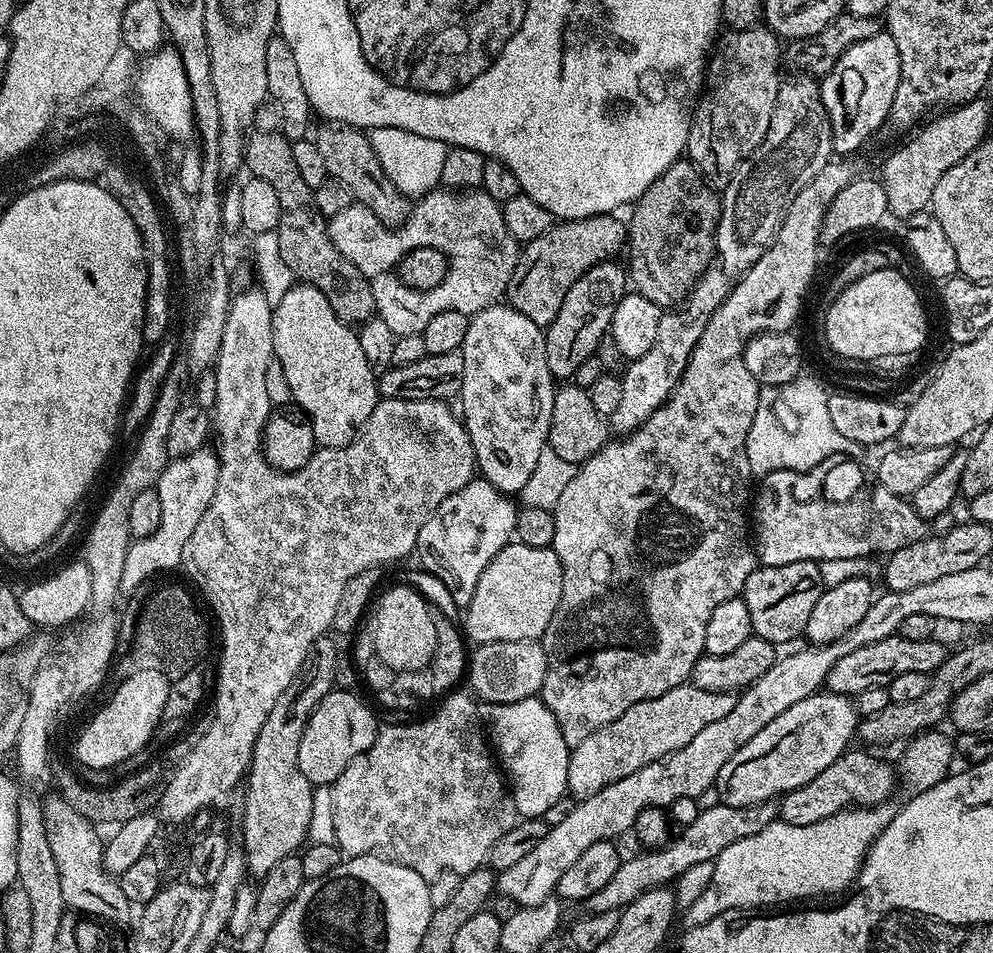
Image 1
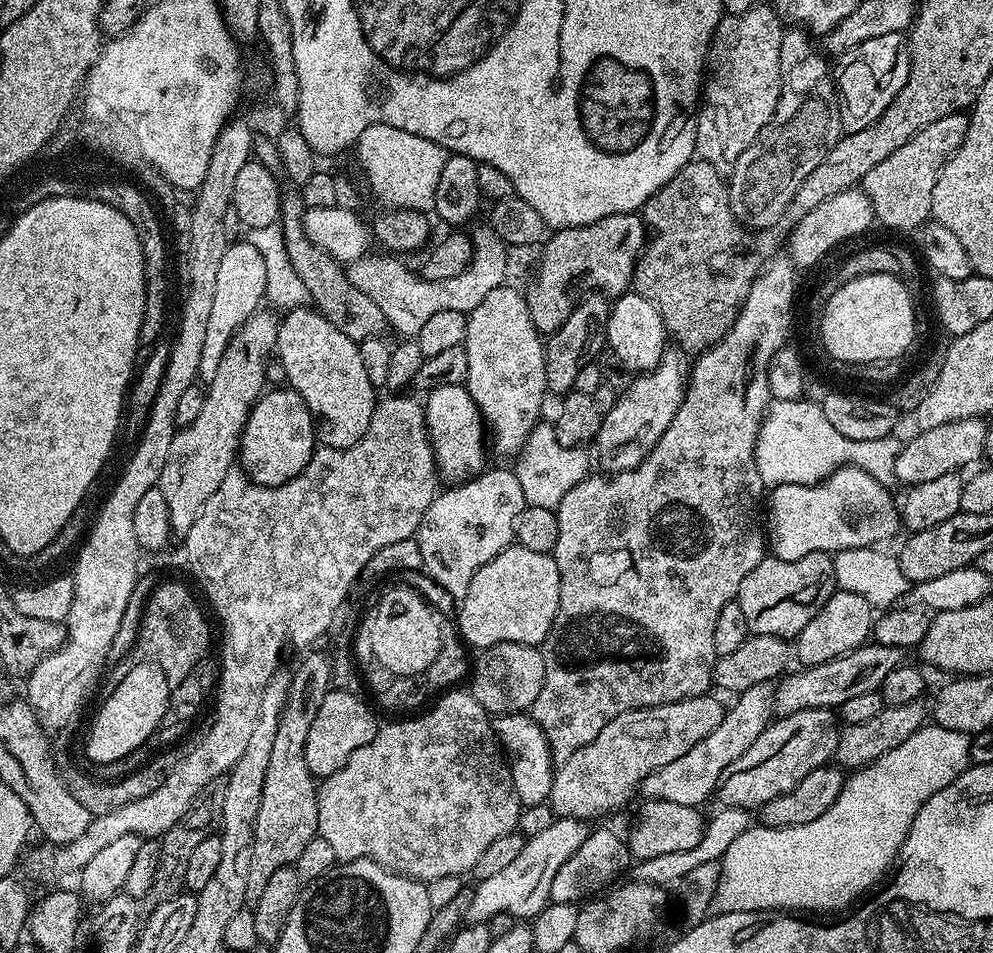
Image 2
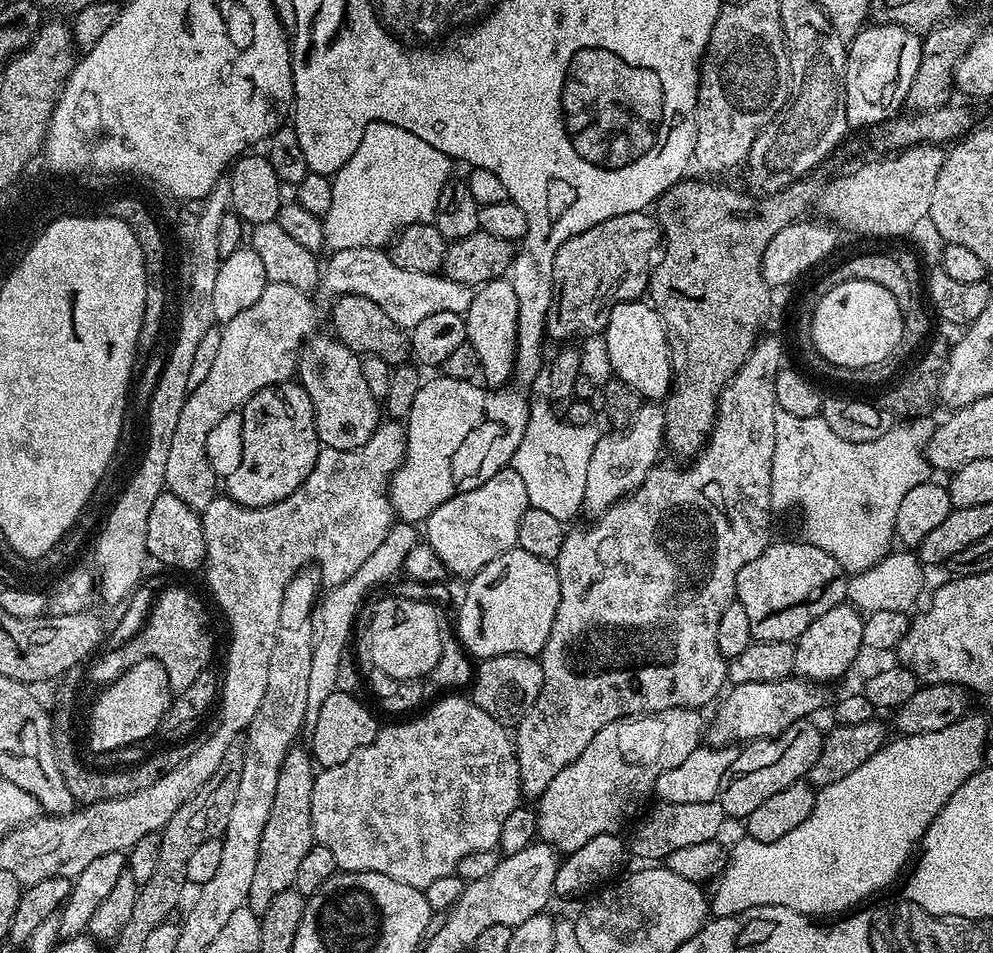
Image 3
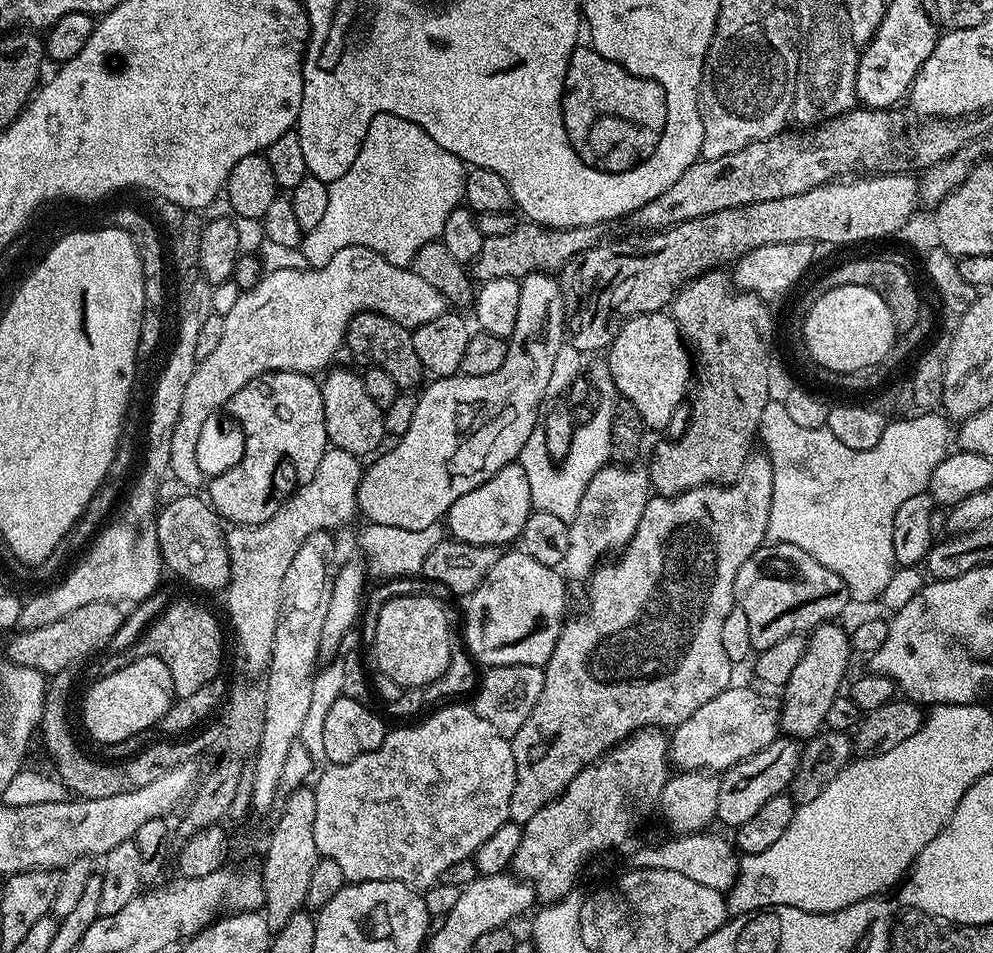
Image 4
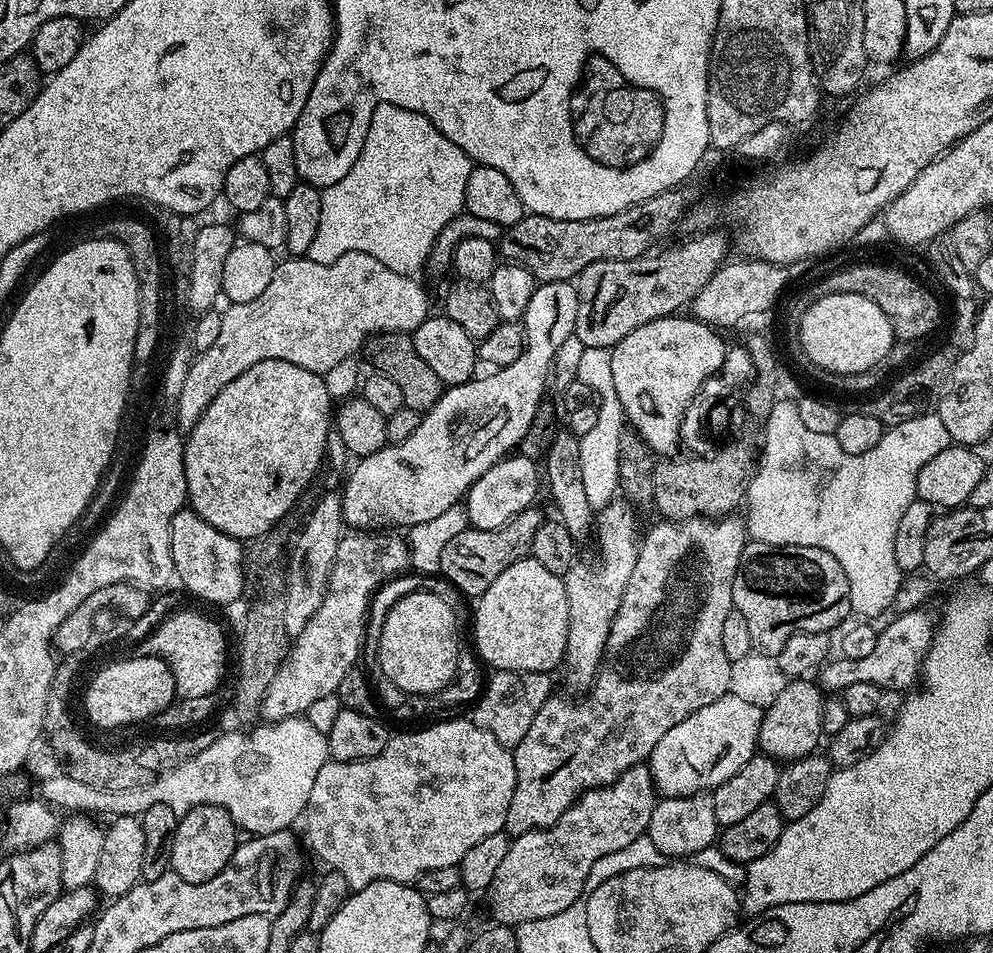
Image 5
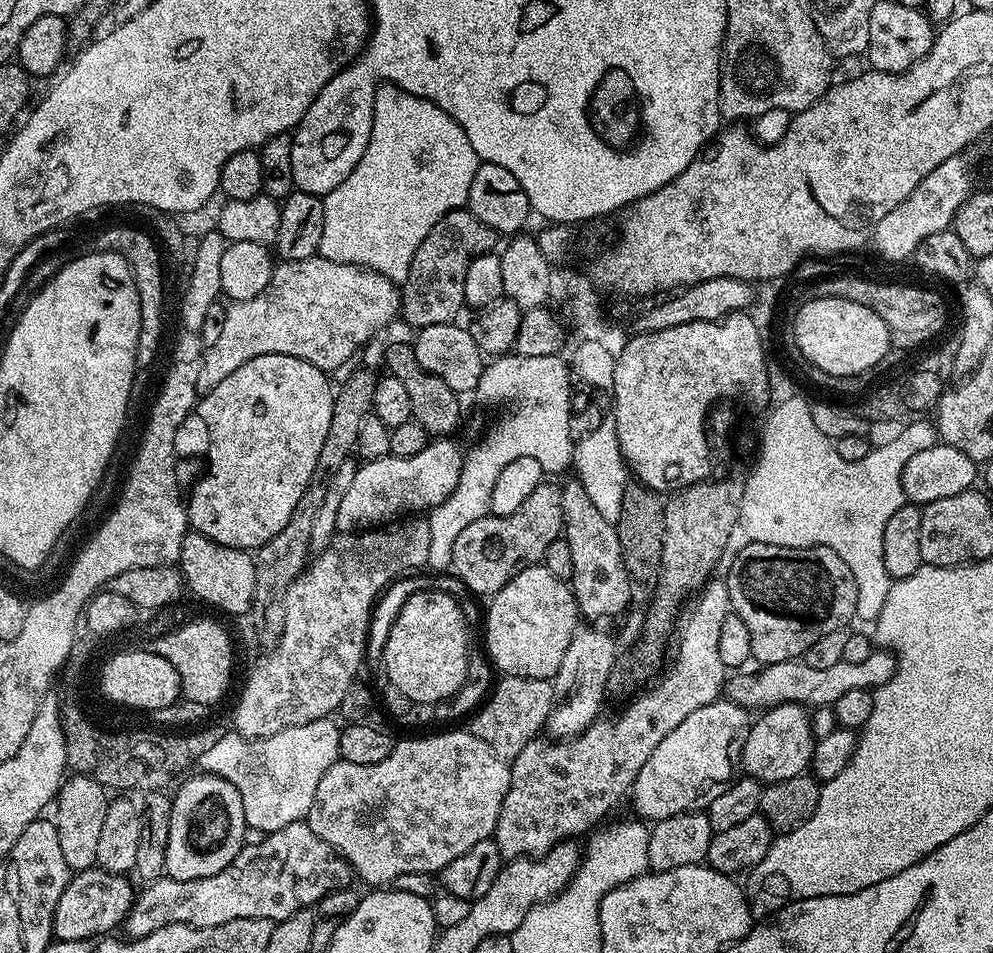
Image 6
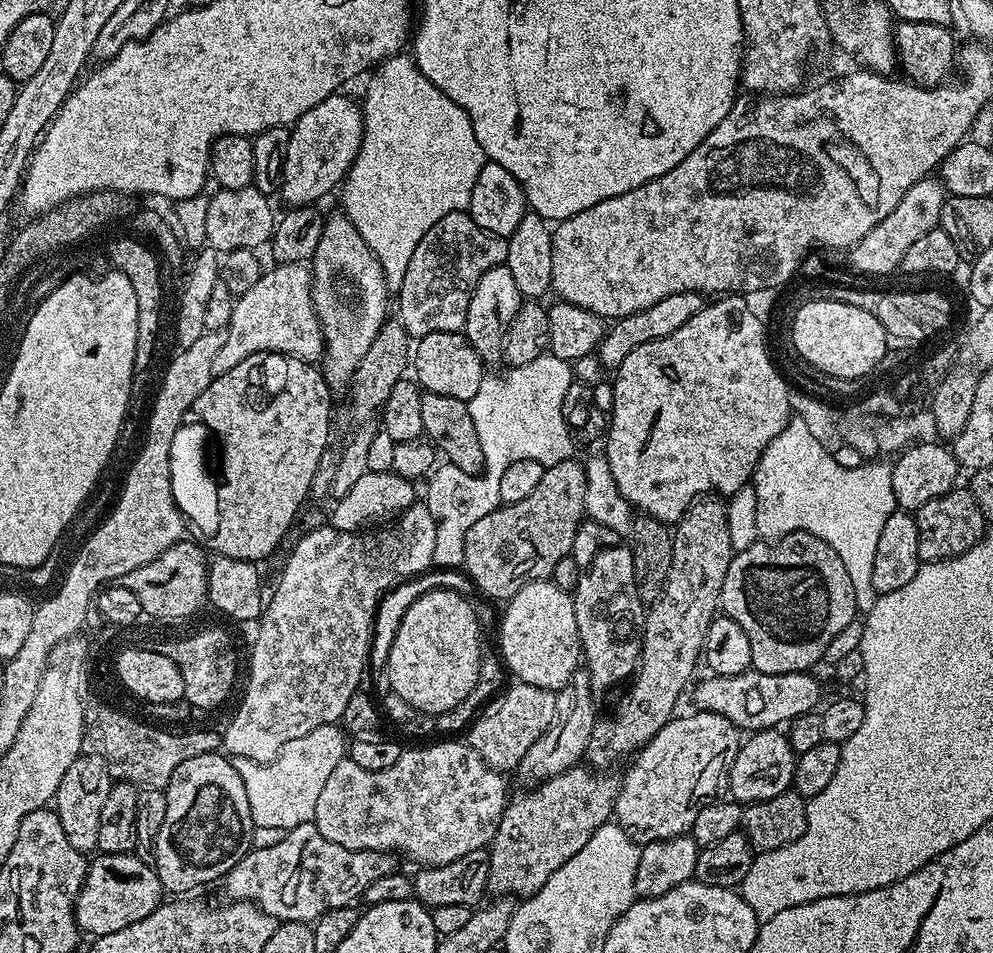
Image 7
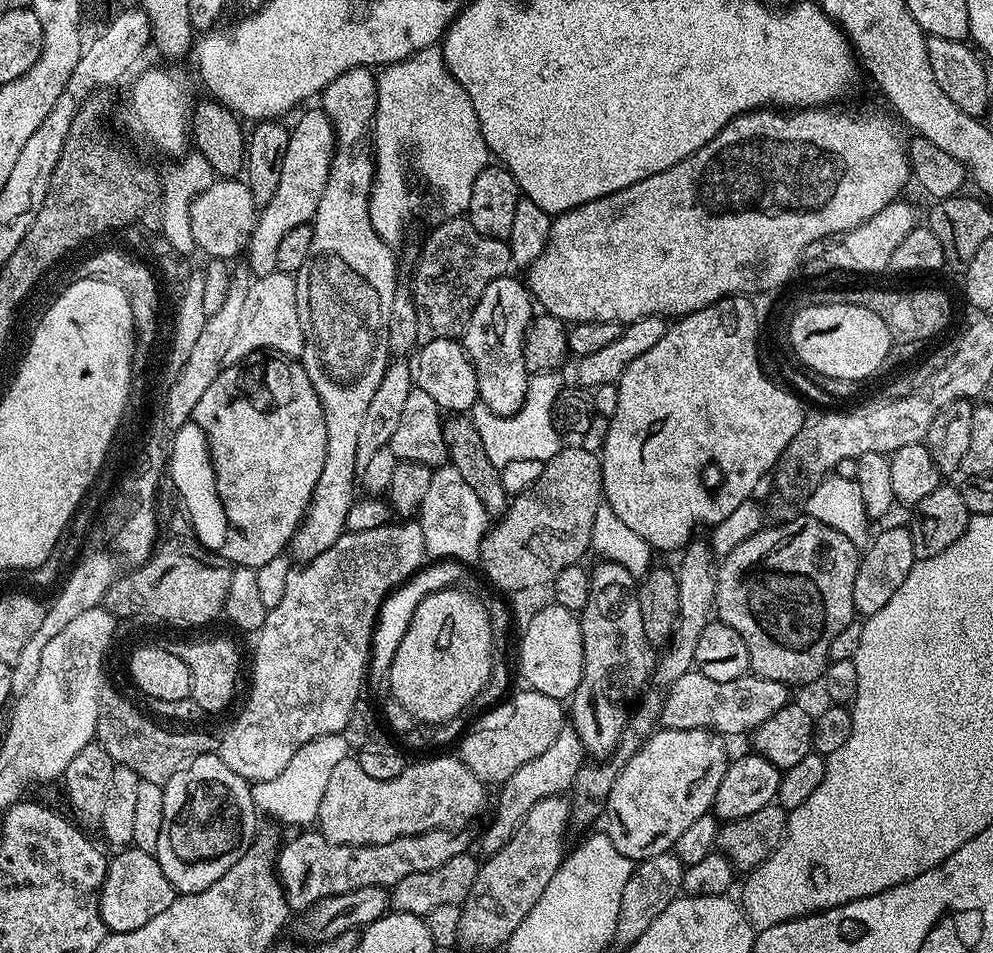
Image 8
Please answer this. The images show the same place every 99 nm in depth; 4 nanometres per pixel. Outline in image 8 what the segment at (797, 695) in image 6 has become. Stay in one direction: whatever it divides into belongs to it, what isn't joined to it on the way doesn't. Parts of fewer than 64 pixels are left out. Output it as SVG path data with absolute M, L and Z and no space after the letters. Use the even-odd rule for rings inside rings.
M693 670L682 674L682 678L675 680L667 692L668 697L663 697L660 706L660 724L664 728L705 728L707 732L718 732L725 738L740 736L743 732L744 735L752 733L766 722L766 718L778 714L778 710L790 703L789 685L755 674L734 678L734 682L714 682L714 678L706 678L706 674Z

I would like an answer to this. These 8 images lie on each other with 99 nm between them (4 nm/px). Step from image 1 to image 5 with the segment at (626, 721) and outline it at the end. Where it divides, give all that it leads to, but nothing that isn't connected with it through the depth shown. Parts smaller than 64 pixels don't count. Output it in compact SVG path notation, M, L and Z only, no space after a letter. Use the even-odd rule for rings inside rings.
M647 763L636 764L626 770L605 788L589 788L580 795L580 799L548 828L535 828L526 834L515 837L506 850L506 858L498 866L494 874L494 882L487 893L488 908L497 925L519 926L528 920L550 918L554 914L562 914L570 906L574 906L585 895L588 888L590 870L594 870L594 862L606 854L614 854L614 850L622 850L622 846L630 846L634 838L645 835L648 831L650 814L654 814L654 806L658 799L656 784L652 780L652 772Z

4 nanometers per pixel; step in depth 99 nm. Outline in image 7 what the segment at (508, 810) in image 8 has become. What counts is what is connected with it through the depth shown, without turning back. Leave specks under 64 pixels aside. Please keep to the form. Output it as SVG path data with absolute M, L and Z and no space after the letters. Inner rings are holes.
M578 670L556 693L556 705L554 706L554 722L526 750L526 758L514 769L514 776L524 783L524 786L535 786L541 784L544 780L554 778L566 770L577 767L584 760L584 751L590 742L590 734L594 730L594 722L598 718L596 712L596 700L592 690L592 684L588 680L588 673L584 670Z

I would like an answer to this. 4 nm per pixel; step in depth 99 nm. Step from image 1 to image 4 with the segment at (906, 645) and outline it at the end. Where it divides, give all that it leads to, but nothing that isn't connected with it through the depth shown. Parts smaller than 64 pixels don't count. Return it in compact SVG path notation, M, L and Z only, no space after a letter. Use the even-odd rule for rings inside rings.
M730 686L718 694L718 698L710 698L706 706L694 710L694 714L671 733L670 760L679 771L707 770L723 774L739 760L758 754L758 750L766 750L766 746L781 735L780 704L767 704L752 688L736 687Z

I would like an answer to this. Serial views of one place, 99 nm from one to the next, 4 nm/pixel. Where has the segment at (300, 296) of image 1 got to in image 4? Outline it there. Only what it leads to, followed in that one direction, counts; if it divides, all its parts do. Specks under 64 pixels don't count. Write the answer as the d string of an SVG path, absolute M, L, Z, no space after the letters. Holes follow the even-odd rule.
M333 367L323 377L325 380L319 381L328 443L331 447L346 450L358 458L365 458L364 456L368 455L371 457L381 447L379 444L386 440L383 411L374 406L370 394L366 394L364 377L359 371L351 372L348 368L335 368Z

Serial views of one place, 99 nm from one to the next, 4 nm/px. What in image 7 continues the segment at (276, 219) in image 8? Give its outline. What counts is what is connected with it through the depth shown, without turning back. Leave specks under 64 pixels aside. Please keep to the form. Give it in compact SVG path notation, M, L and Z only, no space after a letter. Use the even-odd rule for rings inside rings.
M333 94L318 106L306 110L291 125L290 146L286 150L286 166L284 167L284 181L279 195L284 196L285 205L299 206L301 204L315 205L316 200L323 198L327 192L341 187L347 176L360 143L364 137L364 113L361 105L356 104L345 94Z

